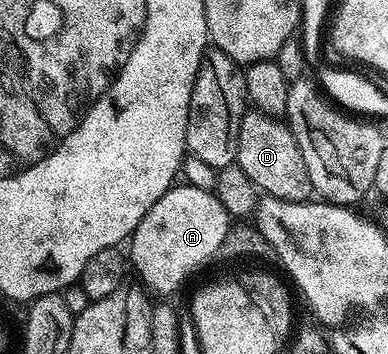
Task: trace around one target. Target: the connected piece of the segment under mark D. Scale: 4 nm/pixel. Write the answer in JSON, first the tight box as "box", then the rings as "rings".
{"box":[235,110,314,204],"rings":[[[255,110],[245,111],[240,123],[235,163],[247,174],[254,188],[265,196],[291,204],[313,199],[314,189],[310,182],[310,170],[306,170],[306,158],[302,158],[302,150],[298,150],[294,134],[283,119]]]}

